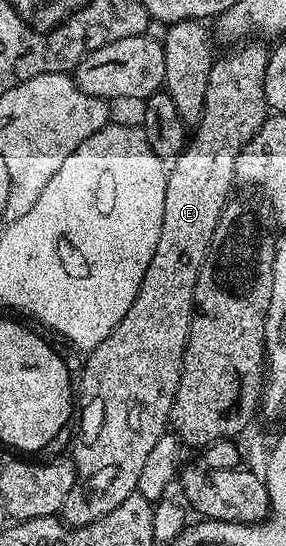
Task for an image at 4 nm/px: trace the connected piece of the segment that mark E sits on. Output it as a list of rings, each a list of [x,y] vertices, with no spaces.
[[[250,40],[245,44],[235,45],[233,48],[227,49],[230,51],[223,58],[221,56],[215,57],[214,65],[211,66],[210,75],[208,76],[208,92],[204,96],[204,112],[200,116],[198,123],[193,127],[186,147],[172,159],[168,166],[166,191],[164,192],[164,220],[160,224],[160,240],[156,240],[156,252],[152,252],[152,260],[148,264],[148,272],[144,272],[144,280],[136,292],[136,300],[132,300],[132,308],[128,308],[124,320],[120,320],[120,324],[116,324],[116,328],[112,328],[110,335],[94,350],[85,355],[86,367],[82,370],[82,386],[80,382],[80,409],[76,414],[76,422],[78,418],[78,439],[75,440],[74,451],[72,451],[78,479],[75,480],[72,492],[69,492],[68,498],[64,500],[60,511],[62,521],[71,528],[87,526],[104,516],[108,516],[112,512],[112,508],[124,504],[124,500],[128,500],[128,496],[135,494],[140,480],[140,472],[144,468],[148,455],[152,453],[152,447],[155,446],[156,440],[160,440],[162,434],[167,433],[170,409],[174,403],[176,388],[180,384],[180,372],[182,371],[182,361],[186,351],[186,341],[190,335],[190,322],[194,319],[196,313],[194,304],[196,280],[200,276],[200,268],[204,264],[206,253],[210,250],[210,241],[216,232],[216,224],[226,210],[226,203],[231,201],[232,194],[230,194],[230,189],[234,186],[234,177],[239,173],[236,168],[236,160],[240,156],[242,149],[252,140],[252,136],[256,136],[256,132],[262,127],[264,120],[268,116],[266,97],[264,96],[264,72],[270,59],[270,50],[267,47],[262,47],[258,42],[261,41]]]

